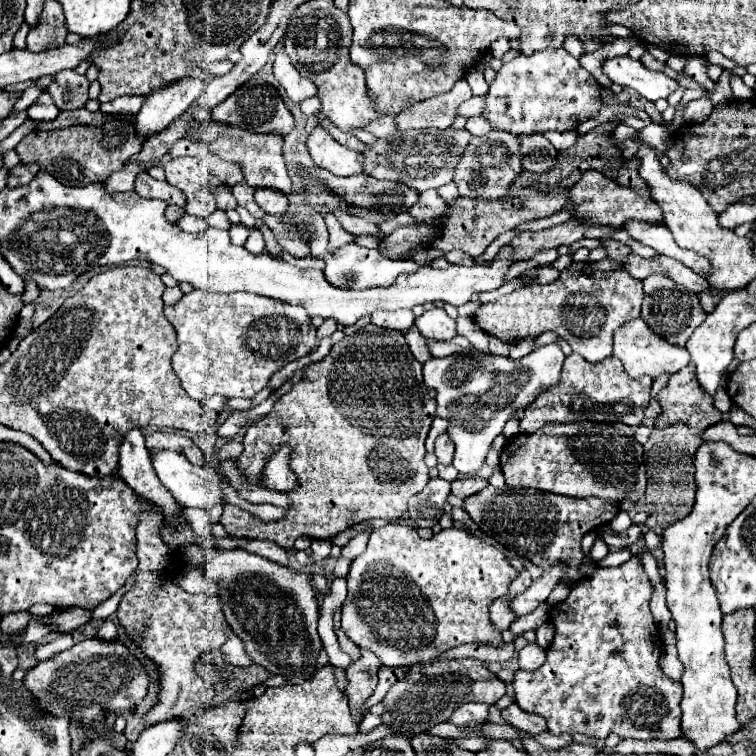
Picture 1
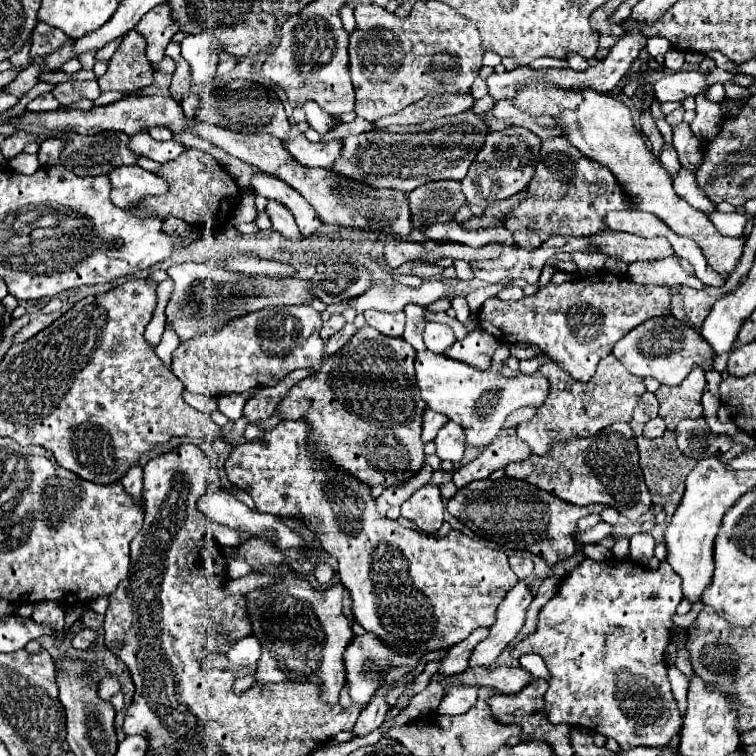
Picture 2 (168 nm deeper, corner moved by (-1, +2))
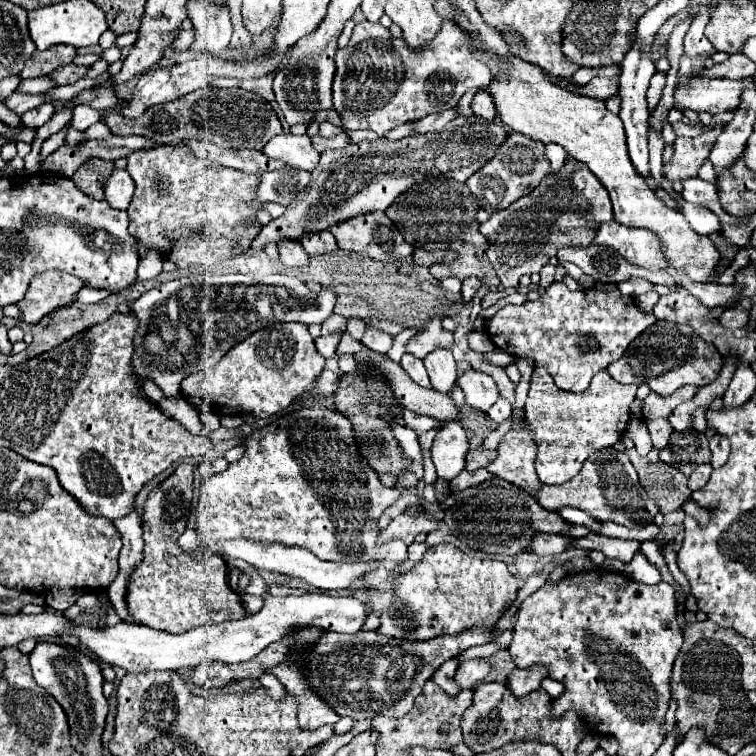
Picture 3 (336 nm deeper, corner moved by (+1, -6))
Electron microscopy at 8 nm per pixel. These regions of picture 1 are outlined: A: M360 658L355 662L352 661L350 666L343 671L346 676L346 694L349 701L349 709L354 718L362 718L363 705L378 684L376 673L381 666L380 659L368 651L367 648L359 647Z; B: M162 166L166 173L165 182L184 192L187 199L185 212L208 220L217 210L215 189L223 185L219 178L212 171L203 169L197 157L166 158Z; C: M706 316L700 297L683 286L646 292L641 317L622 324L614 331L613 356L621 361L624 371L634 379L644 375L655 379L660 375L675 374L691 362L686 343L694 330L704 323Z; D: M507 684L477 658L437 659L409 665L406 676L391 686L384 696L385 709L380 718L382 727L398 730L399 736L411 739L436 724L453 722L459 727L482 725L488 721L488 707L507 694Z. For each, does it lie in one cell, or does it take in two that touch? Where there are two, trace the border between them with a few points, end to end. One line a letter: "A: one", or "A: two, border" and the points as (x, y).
A: one
B: one
C: two, border (641, 316), (641, 319), (660, 336), (684, 348)
D: two, border (488, 706), (477, 701), (467, 701), (462, 703), (449, 716), (449, 720)

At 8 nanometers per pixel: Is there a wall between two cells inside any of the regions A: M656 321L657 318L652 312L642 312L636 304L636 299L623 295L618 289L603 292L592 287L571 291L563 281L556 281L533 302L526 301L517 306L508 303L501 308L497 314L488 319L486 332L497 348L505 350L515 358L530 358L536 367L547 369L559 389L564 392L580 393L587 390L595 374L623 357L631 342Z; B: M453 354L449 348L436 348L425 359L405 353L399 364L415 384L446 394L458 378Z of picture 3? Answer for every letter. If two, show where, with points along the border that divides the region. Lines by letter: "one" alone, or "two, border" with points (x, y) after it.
A: one
B: two, border (424, 359), (424, 367), (433, 388)

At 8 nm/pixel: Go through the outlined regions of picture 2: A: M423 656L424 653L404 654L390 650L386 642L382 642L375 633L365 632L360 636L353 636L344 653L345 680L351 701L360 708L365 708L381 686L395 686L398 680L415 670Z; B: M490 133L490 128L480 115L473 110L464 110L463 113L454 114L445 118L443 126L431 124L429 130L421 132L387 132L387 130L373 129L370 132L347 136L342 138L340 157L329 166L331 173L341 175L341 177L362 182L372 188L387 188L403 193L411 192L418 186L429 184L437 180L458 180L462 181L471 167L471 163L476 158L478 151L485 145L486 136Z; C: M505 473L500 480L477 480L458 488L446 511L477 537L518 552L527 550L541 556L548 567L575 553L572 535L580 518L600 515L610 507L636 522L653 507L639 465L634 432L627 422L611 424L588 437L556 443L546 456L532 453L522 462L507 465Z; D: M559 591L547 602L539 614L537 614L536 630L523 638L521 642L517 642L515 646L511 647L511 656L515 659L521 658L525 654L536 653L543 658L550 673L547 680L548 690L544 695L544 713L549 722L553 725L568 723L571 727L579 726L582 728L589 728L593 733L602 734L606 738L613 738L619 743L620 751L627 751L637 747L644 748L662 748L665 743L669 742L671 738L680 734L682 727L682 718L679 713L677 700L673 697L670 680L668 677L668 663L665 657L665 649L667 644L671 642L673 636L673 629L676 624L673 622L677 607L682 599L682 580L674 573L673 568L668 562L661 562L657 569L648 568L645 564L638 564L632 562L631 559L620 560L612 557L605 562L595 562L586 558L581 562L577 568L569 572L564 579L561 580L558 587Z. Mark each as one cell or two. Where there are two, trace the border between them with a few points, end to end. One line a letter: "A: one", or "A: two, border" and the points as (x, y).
A: one
B: one
C: two, border (506, 477), (528, 481), (575, 505), (603, 504), (607, 507)
D: one

